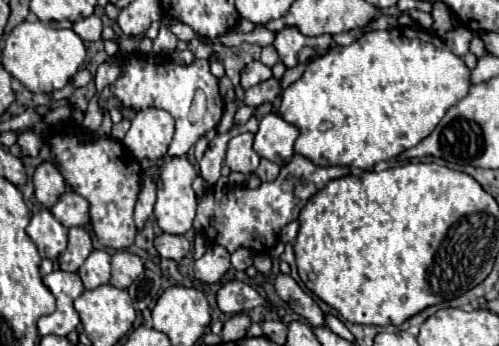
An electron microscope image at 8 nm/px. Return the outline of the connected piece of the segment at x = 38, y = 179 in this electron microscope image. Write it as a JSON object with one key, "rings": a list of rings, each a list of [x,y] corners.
{"rings":[[[41,163],[33,175],[35,197],[45,207],[53,207],[65,193],[65,179],[53,163]]]}

